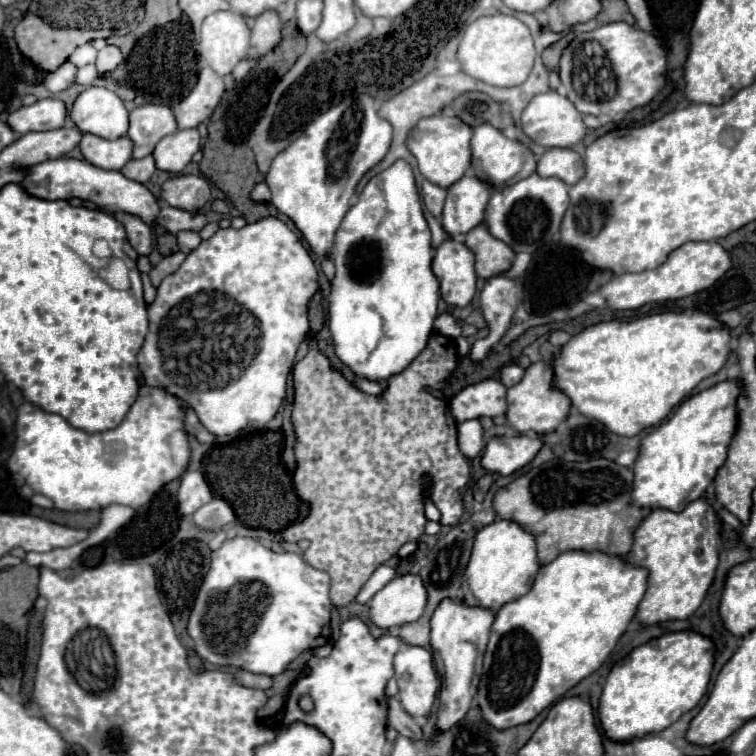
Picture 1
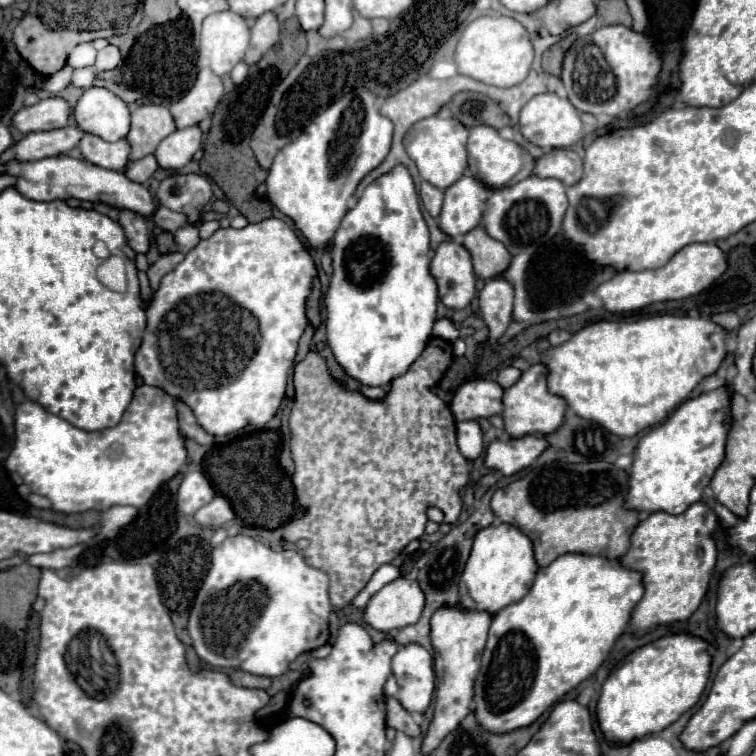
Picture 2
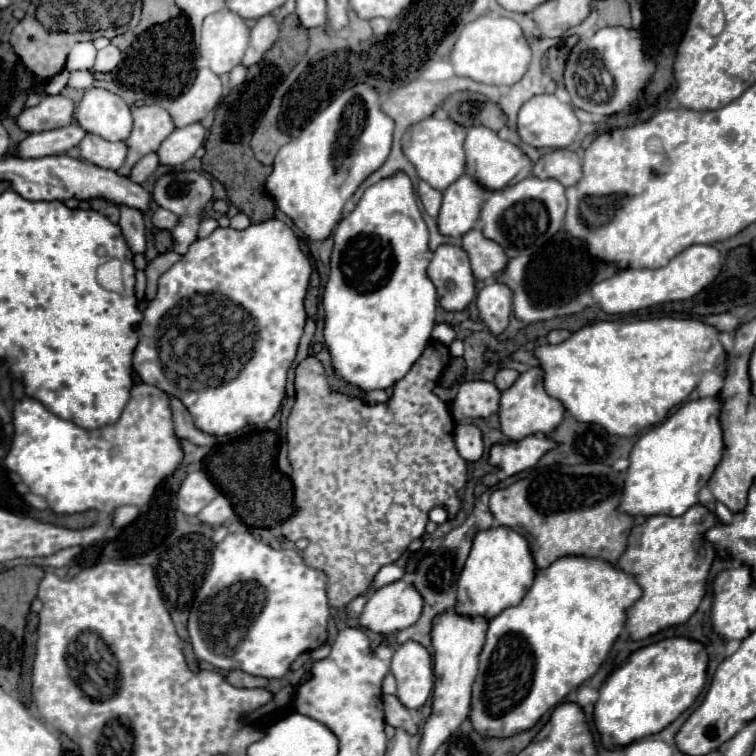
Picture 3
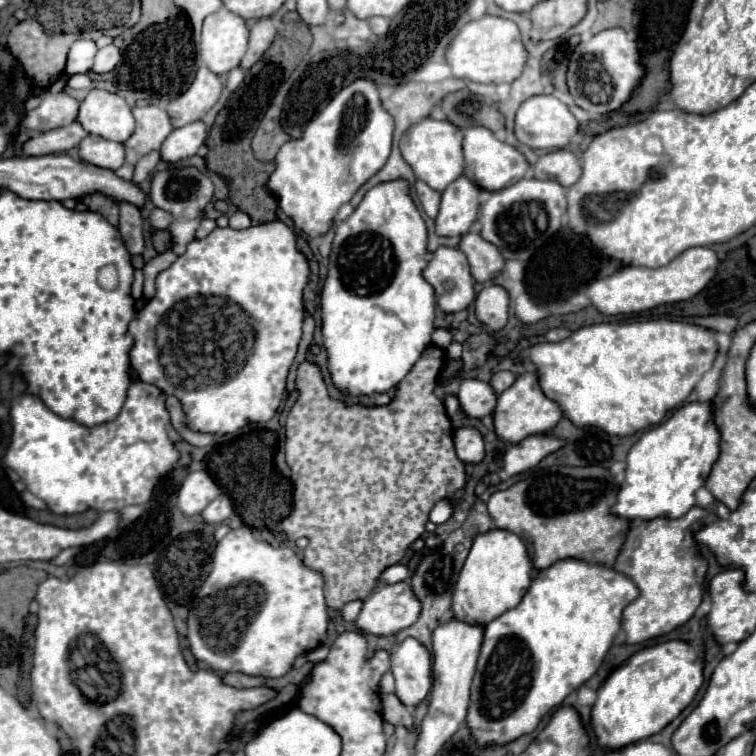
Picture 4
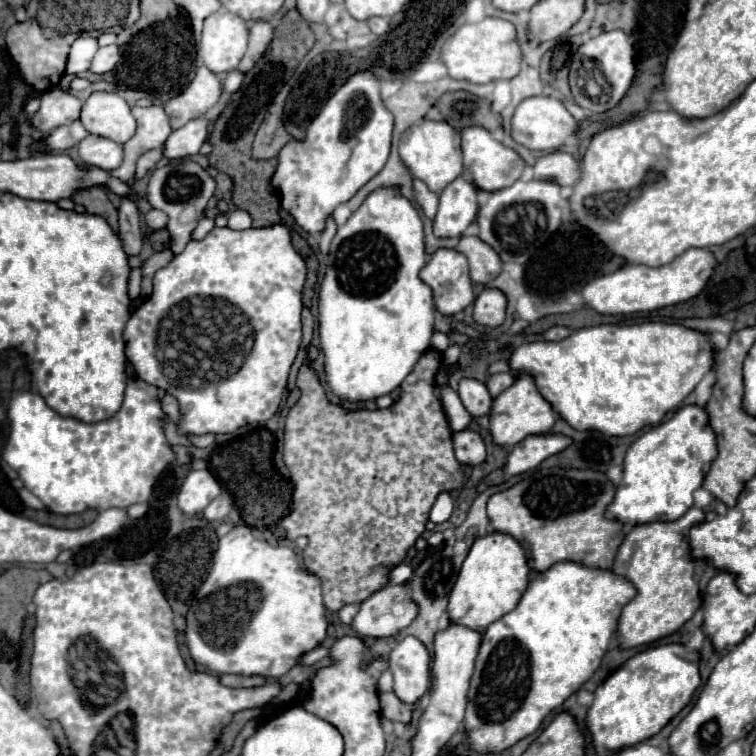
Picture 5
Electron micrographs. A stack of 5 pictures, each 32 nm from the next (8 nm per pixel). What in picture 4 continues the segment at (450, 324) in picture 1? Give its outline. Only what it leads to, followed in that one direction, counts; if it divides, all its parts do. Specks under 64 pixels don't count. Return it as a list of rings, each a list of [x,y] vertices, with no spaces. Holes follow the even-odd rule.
[[[436,328],[432,332],[432,342],[440,348],[448,348],[450,342],[452,342],[452,332],[448,328]]]

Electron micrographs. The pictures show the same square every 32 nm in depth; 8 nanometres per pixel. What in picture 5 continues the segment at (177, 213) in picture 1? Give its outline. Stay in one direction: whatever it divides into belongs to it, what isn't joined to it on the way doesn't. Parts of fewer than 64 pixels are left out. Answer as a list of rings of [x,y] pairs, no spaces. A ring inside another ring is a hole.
[[[150,210],[150,212],[146,214],[146,224],[148,224],[152,230],[166,228],[166,224],[168,224],[168,214],[162,212],[162,210]]]

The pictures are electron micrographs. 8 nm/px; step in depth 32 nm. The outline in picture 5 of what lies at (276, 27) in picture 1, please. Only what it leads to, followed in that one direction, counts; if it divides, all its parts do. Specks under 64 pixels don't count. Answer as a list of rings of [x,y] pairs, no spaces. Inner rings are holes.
[[[264,20],[254,22],[254,26],[250,28],[248,52],[244,54],[244,58],[238,64],[238,70],[240,72],[248,72],[262,58],[264,50],[272,42],[272,36],[274,36],[274,24],[272,22],[264,22]]]

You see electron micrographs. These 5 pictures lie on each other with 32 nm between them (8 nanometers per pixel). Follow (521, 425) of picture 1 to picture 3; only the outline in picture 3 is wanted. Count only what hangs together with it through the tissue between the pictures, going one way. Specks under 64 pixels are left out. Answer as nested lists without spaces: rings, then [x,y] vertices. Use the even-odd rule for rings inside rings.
[[[534,366],[530,370],[526,370],[524,374],[520,374],[520,378],[506,390],[502,392],[500,398],[500,426],[502,432],[510,438],[510,440],[522,440],[524,436],[530,434],[550,434],[558,428],[558,424],[564,418],[564,404],[552,396],[546,394],[544,390],[544,372],[540,366]]]

